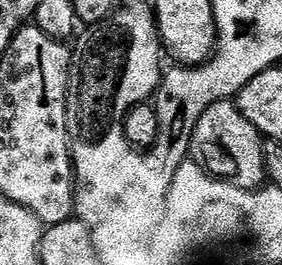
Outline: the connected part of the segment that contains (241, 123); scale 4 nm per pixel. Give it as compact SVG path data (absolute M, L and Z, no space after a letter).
M233 100L215 102L199 118L195 134L189 143L192 163L205 169L210 176L235 185L257 190L266 183L265 140L258 128L251 126Z

